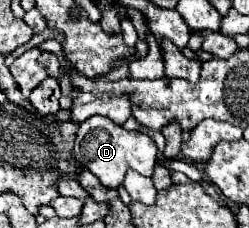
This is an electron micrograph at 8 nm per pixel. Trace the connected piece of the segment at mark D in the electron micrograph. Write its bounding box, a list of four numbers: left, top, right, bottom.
[74,116,156,188]

